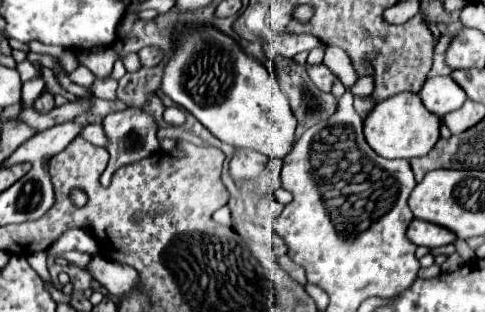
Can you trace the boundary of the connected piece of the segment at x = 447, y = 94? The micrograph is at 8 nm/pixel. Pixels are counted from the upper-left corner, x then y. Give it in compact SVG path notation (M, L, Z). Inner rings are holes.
M449 75L429 77L421 87L419 97L423 105L439 117L445 117L449 111L459 109L467 101L467 93Z

